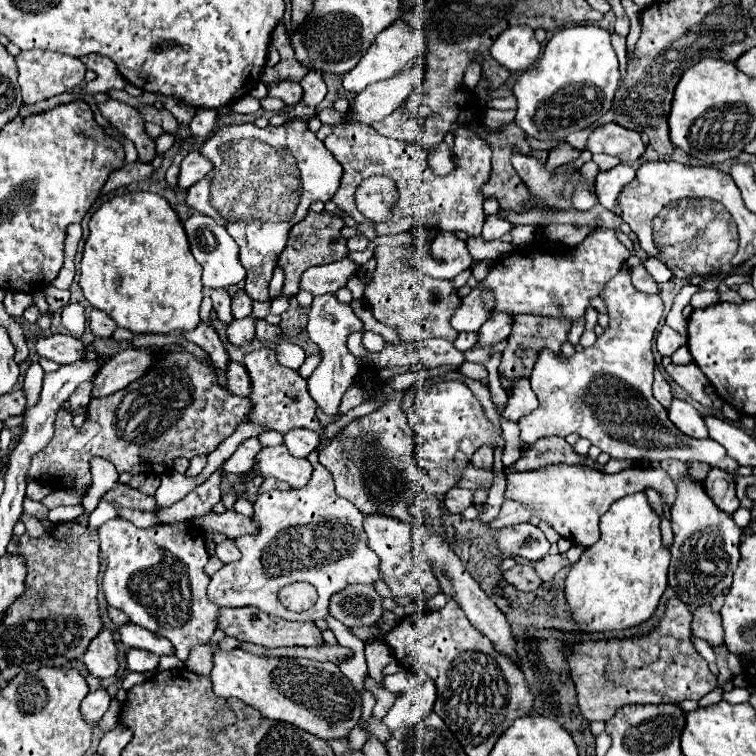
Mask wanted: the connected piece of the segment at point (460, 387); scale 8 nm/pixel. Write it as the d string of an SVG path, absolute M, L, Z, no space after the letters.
M442 381L434 387L420 389L408 411L408 423L414 429L418 443L416 457L442 465L462 467L480 447L488 445L492 449L504 449L506 445L502 429L488 421L480 401L462 381Z

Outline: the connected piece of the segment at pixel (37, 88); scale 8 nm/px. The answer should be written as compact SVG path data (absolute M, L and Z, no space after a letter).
M30 49L30 51L20 51L16 55L16 65L18 65L18 85L20 85L20 93L24 103L36 103L42 99L50 99L54 95L72 91L76 85L80 85L84 81L84 63L78 61L76 57L68 57L62 53L54 53L54 51L42 51L42 49Z

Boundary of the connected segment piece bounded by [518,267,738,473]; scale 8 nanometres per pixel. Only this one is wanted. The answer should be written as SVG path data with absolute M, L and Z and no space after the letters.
M620 269L600 291L610 317L608 327L596 337L592 347L566 357L550 349L540 349L530 375L532 391L540 405L518 421L520 439L532 445L540 437L578 433L614 459L644 459L642 451L656 451L656 461L702 461L734 473L738 463L714 439L692 439L676 429L666 409L652 395L652 339L662 317L660 295L646 295L632 287L630 269Z

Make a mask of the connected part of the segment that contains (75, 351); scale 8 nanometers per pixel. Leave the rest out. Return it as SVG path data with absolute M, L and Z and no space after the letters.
M50 335L36 341L36 353L58 365L66 365L84 359L84 345L72 335Z

